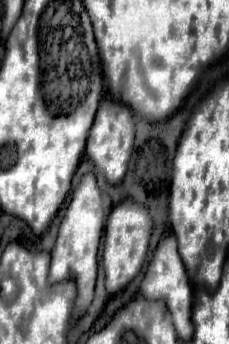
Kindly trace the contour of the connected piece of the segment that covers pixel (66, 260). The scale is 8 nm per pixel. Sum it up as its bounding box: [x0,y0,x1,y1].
[48,172,104,318]

